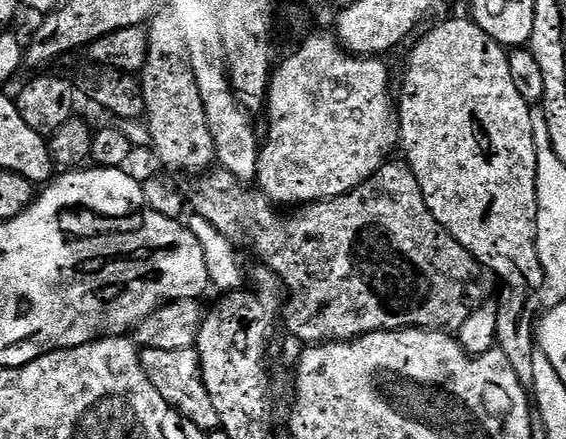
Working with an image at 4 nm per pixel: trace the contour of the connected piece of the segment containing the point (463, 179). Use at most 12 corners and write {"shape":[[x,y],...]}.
{"shape":[[470,19],[411,49],[397,137],[425,207],[492,269],[533,387],[532,106]]}

